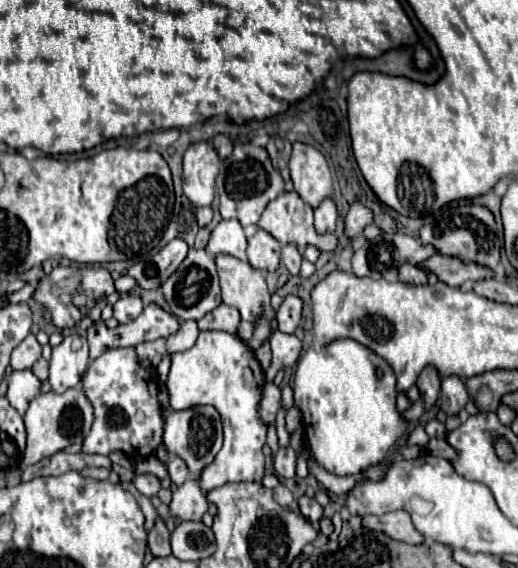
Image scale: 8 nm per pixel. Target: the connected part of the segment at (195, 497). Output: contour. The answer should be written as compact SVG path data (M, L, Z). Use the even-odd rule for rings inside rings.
M187 479L183 485L179 485L173 491L169 511L171 511L171 515L175 515L183 521L201 521L201 517L207 511L207 499L201 493L199 483L193 479Z

